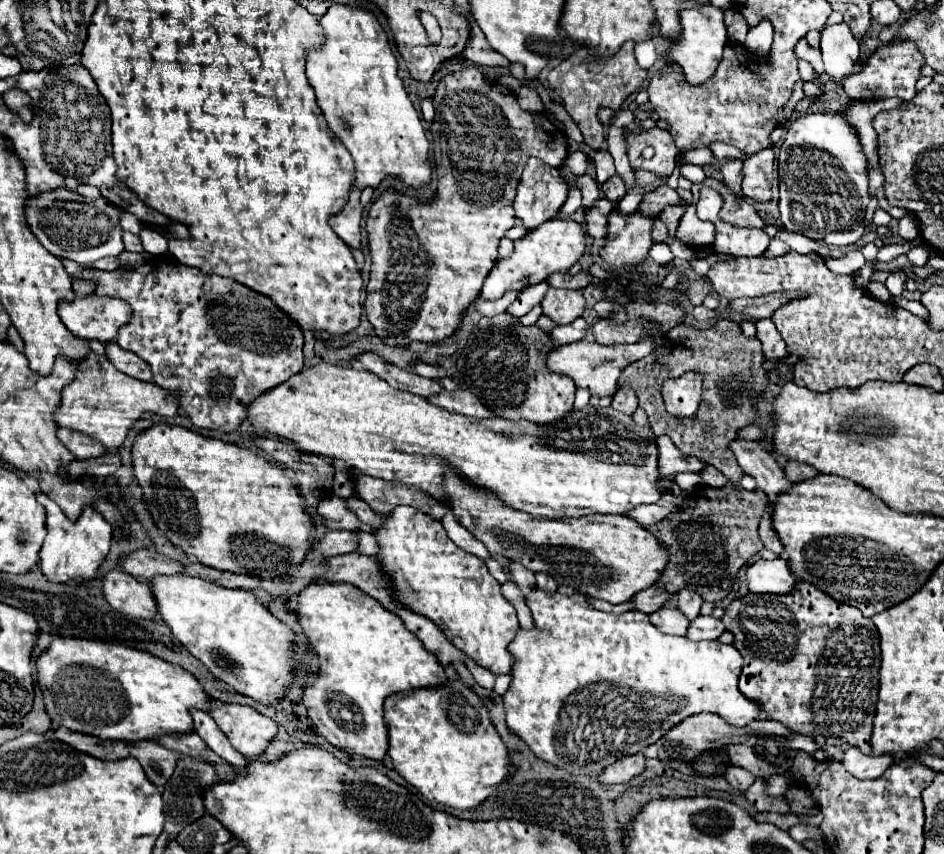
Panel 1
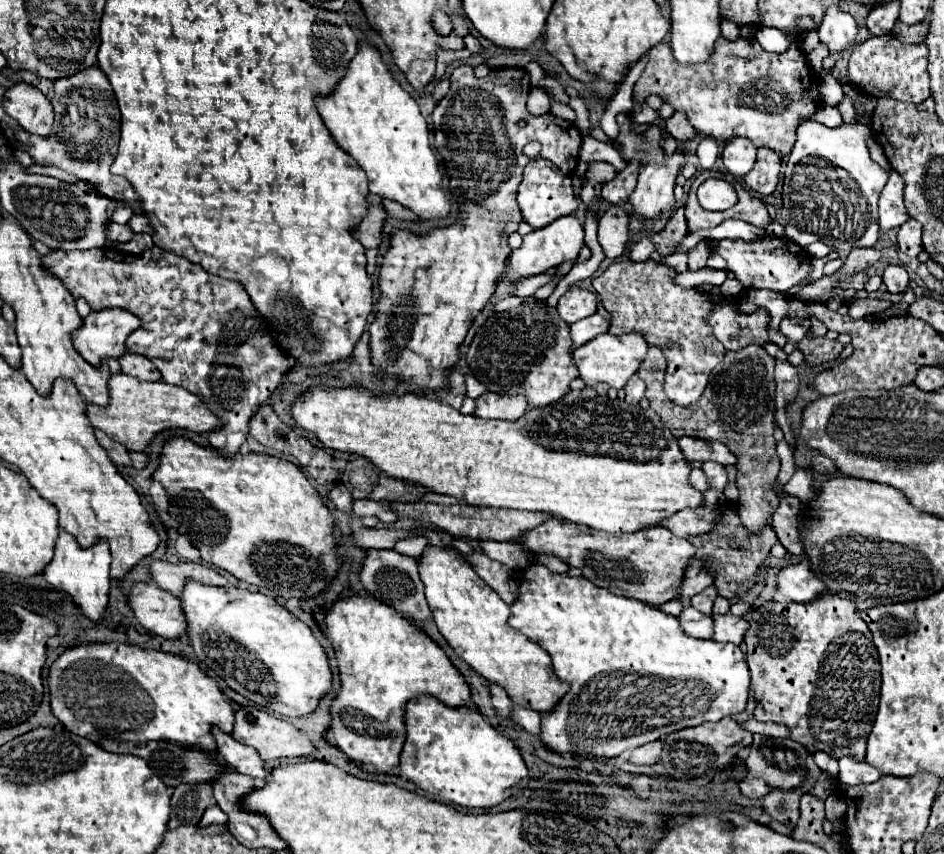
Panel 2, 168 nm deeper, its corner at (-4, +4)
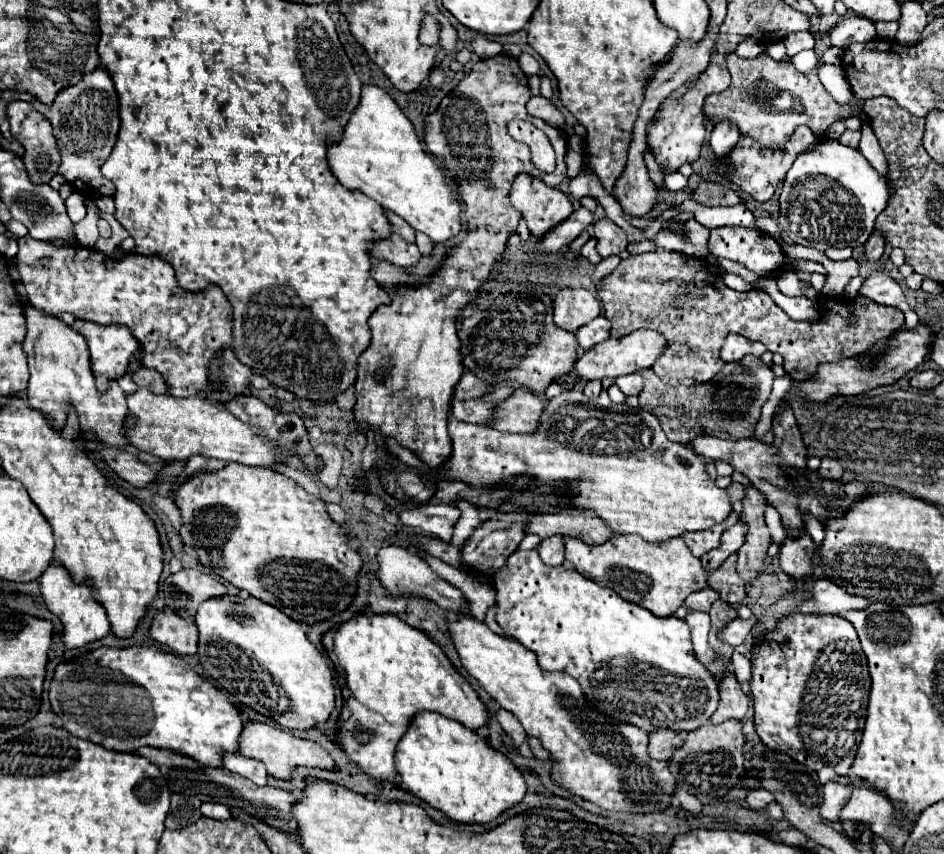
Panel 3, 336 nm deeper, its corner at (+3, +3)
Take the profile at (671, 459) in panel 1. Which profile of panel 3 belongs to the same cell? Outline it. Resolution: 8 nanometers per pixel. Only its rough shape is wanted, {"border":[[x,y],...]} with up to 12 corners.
{"border":[[787,402],[771,446],[699,436],[691,448],[723,460],[773,504],[785,530],[803,512],[821,522],[867,494],[863,482],[825,480]]}

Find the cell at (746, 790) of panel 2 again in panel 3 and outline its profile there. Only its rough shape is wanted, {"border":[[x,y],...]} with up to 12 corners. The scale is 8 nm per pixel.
{"border":[[749,790],[745,800],[749,808],[763,810],[773,802],[773,794],[763,790]]}

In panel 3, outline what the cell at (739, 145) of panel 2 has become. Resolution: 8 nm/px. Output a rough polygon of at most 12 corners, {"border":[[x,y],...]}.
{"border":[[715,124],[711,144],[721,160],[737,146],[741,134],[735,124]]}

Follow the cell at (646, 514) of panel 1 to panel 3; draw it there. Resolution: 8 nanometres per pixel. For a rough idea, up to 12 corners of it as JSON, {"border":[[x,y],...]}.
{"border":[[737,512],[709,530],[683,534],[683,542],[699,558],[719,546],[721,534],[737,524]]}

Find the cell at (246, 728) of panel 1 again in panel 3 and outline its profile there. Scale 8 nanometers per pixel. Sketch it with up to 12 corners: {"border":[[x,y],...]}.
{"border":[[247,722],[239,752],[275,778],[293,766],[333,768],[315,742],[265,722]]}

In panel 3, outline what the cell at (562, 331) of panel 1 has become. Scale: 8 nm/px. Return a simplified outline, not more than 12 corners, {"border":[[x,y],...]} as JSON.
{"border":[[599,316],[581,326],[575,338],[583,350],[609,338],[609,320]]}

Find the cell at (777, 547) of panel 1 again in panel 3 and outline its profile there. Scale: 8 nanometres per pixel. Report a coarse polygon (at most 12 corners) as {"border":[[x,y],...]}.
{"border":[[807,532],[785,536],[779,564],[793,578],[813,570],[815,542]]}

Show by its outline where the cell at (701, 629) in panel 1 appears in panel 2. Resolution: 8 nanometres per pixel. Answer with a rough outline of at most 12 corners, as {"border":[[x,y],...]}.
{"border":[[732,613],[714,615],[712,639],[740,645],[750,623]]}

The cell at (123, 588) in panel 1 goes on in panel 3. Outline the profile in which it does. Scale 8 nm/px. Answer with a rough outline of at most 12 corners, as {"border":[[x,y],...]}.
{"border":[[165,608],[151,620],[155,642],[197,652],[197,626]]}

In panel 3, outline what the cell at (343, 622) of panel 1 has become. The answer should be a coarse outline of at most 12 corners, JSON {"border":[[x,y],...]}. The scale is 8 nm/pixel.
{"border":[[361,612],[335,630],[347,758],[395,780],[417,712],[471,730],[485,704],[427,634]]}

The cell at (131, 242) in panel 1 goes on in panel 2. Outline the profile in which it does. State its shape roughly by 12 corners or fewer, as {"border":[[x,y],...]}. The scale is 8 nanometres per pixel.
{"border":[[108,223],[106,237],[110,243],[132,239],[128,225]]}

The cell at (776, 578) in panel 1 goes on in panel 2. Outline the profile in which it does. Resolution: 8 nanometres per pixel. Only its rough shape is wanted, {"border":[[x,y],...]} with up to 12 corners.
{"border":[[808,563],[780,569],[778,591],[796,603],[826,593]]}

